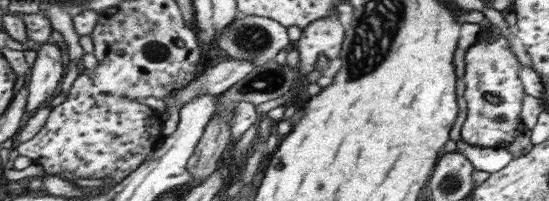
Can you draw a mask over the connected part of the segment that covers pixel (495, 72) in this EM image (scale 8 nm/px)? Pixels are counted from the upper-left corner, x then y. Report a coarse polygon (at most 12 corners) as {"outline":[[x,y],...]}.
{"outline":[[487,19],[464,53],[472,147],[505,148],[527,129],[517,58]]}

